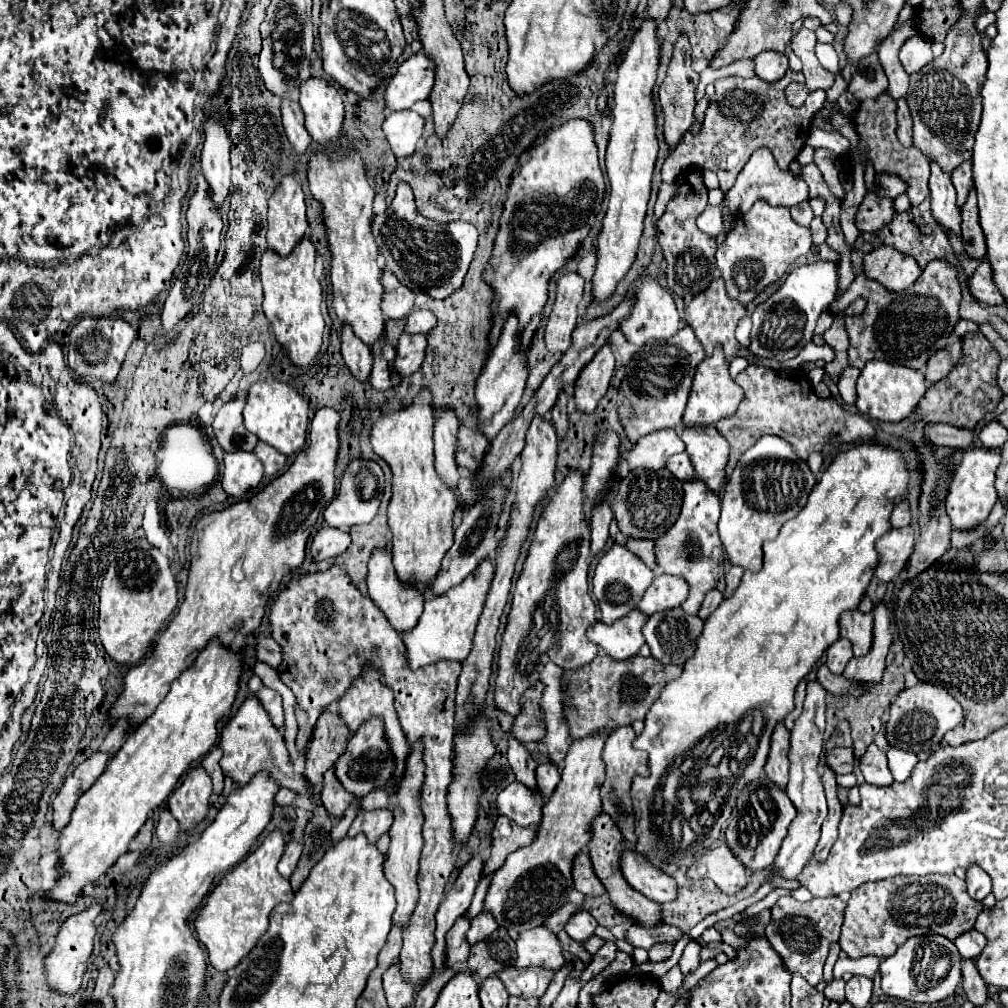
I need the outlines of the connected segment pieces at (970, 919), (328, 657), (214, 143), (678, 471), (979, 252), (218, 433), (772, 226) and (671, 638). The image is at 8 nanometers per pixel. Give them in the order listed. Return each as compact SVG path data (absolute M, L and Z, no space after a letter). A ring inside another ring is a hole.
M895 875L883 881L861 885L859 889L851 891L851 897L847 901L845 909L845 921L841 927L839 945L841 949L851 957L859 959L865 955L877 955L877 957L889 957L895 953L895 949L909 937L915 935L943 935L947 939L955 939L957 935L973 929L975 917L983 911L983 903L975 901L967 895L965 881L957 875L923 875L923 877L907 877L907 875ZM923 921L929 921L929 927L923 927Z
M331 565L329 571L323 573L307 573L299 575L289 581L289 585L279 591L275 605L271 607L269 621L273 625L271 637L281 645L283 649L283 661L279 667L281 681L295 693L297 703L309 713L311 721L315 724L322 711L333 701L337 701L351 685L353 681L363 673L363 669L371 667L381 673L381 681L385 687L389 687L395 695L395 709L399 723L409 739L411 745L415 741L423 741L423 763L425 763L425 781L421 787L421 811L425 817L423 823L423 839L425 847L419 861L419 901L415 907L415 913L411 917L411 923L407 931L403 933L403 949L401 949L401 963L399 969L403 973L403 979L413 985L415 989L421 989L427 981L431 981L431 975L435 973L433 961L431 961L431 949L435 945L435 913L445 897L445 885L447 879L455 867L455 845L451 843L449 833L449 815L447 815L447 785L451 783L451 769L453 769L453 717L455 717L455 689L457 679L461 673L459 661L437 661L419 669L407 669L407 651L401 641L401 637L391 629L389 621L383 617L379 609L375 609L373 601L369 601L367 595L363 595L349 579L349 575L337 567Z
M219 119L205 123L205 143L201 151L201 173L211 189L211 203L221 211L223 201L231 189L231 165L229 165L231 141L227 129Z
M679 453L679 455L669 457L667 469L669 469L679 481L691 481L691 479L695 479L695 469L693 469L687 453Z
M971 191L967 203L963 205L961 217L963 217L961 229L963 229L963 247L965 247L965 253L971 259L983 259L985 257L985 237L983 237L983 229L979 227L975 191Z
M233 399L215 415L213 431L223 451L253 451L257 445L257 437L243 425L243 405L245 401Z
M765 201L755 203L749 213L735 217L735 229L717 249L717 267L727 285L727 295L747 307L763 289L777 283L797 257L807 255L809 249L809 229L795 223L787 207L771 207Z
M675 607L653 613L643 627L643 637L651 649L651 657L661 665L683 665L693 657L701 629L703 621L699 617Z

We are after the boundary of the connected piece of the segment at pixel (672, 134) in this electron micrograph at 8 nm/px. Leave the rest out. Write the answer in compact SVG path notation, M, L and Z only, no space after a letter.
M681 35L675 45L673 61L667 69L667 77L665 77L663 85L659 87L659 99L661 99L661 107L663 107L663 117L665 117L665 141L667 141L669 149L675 149L681 143L681 139L685 137L685 133L693 133L697 83L699 83L699 75L691 67L691 47L689 47L687 37Z

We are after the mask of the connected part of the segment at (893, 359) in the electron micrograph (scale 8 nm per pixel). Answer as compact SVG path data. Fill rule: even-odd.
M931 261L921 277L905 293L889 293L879 283L867 279L863 273L853 279L849 289L829 305L829 313L843 317L849 335L849 365L863 369L871 359L881 359L893 365L905 365L923 371L931 353L947 347L955 323L959 321L961 289L957 271L947 261ZM859 295L867 299L867 307L859 317L841 315Z

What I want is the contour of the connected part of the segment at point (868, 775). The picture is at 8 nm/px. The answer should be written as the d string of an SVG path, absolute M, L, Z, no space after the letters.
M875 743L869 745L867 753L861 759L861 771L867 783L871 785L879 785L879 787L887 787L893 783L893 775L887 767L887 757L885 751L881 747L877 747Z

